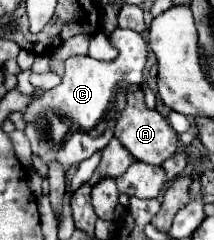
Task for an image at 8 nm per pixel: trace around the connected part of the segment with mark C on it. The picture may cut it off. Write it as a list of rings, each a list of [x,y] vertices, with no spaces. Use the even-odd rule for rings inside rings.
[[[116,28],[110,34],[110,42],[112,42],[112,46],[118,46],[120,56],[116,60],[110,60],[104,64],[100,60],[94,60],[96,76],[94,76],[94,72],[90,72],[90,66],[86,62],[78,64],[76,60],[68,60],[66,62],[68,74],[62,76],[62,82],[48,92],[34,96],[32,102],[28,104],[28,108],[22,110],[22,116],[26,122],[24,134],[30,140],[32,154],[40,156],[46,166],[50,166],[52,160],[60,162],[60,166],[64,166],[64,174],[72,166],[78,166],[82,160],[90,158],[94,152],[102,150],[112,140],[114,126],[126,104],[126,88],[130,84],[138,84],[138,86],[142,84],[142,72],[144,72],[144,64],[146,64],[146,56],[148,56],[144,38],[134,30]],[[48,112],[60,112],[64,118],[72,120],[72,128],[70,128],[70,134],[64,144],[50,144],[44,140],[44,128],[38,124],[38,120],[46,118]]]

